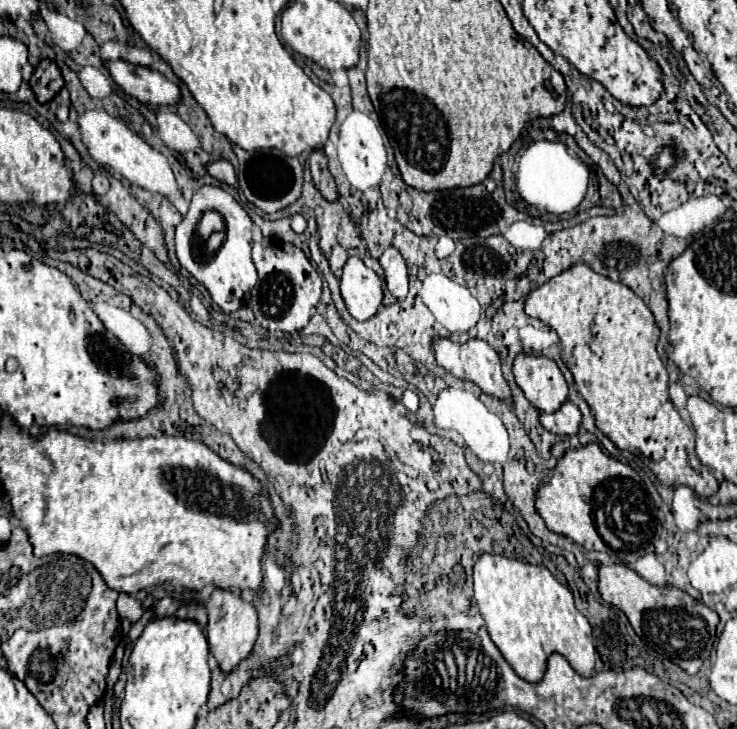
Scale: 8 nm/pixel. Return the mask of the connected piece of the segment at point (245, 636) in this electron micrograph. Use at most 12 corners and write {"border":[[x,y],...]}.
{"border":[[232,590],[208,614],[208,644],[224,672],[258,638],[258,614]]}

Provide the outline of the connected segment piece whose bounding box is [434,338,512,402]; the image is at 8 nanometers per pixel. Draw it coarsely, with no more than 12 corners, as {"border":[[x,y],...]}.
{"border":[[484,340],[434,342],[436,362],[484,394],[512,402],[498,354]]}

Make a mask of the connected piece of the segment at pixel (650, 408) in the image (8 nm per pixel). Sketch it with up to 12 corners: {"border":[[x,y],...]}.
{"border":[[576,264],[526,298],[596,426],[664,486],[718,492],[668,396],[660,328]]}

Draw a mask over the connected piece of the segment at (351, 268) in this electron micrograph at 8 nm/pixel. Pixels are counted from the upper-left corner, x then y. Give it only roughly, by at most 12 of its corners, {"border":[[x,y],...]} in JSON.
{"border":[[348,258],[340,292],[356,320],[382,306],[382,280]]}

